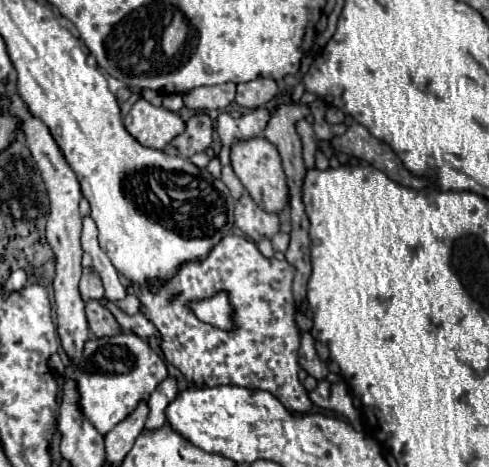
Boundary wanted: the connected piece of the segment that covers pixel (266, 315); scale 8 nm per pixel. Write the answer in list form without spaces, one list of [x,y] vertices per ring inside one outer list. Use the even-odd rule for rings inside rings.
[[[225,235],[205,259],[183,263],[177,273],[155,287],[155,281],[147,281],[145,285],[137,285],[137,295],[141,299],[141,313],[157,327],[161,333],[161,351],[173,367],[177,367],[191,383],[201,387],[215,385],[239,385],[247,389],[261,389],[275,395],[287,411],[291,413],[309,413],[313,403],[307,397],[305,387],[301,385],[297,371],[297,351],[299,351],[299,329],[295,325],[295,301],[291,295],[291,281],[295,275],[295,267],[287,261],[279,261],[275,257],[267,259],[261,255],[257,245],[247,237]],[[217,293],[227,293],[229,303],[233,307],[233,323],[235,329],[223,331],[209,323],[203,323],[195,317],[189,303],[209,299]]]

